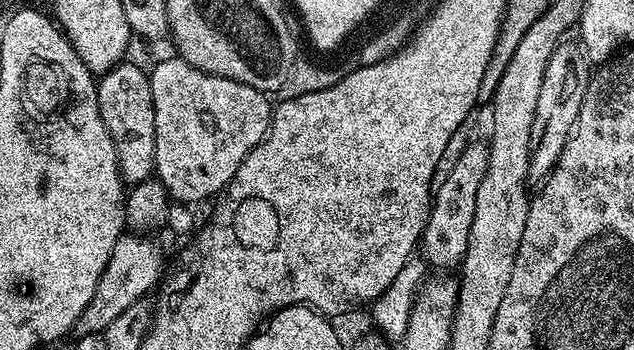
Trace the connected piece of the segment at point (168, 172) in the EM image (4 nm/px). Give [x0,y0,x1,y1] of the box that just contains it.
[149,57,269,202]

